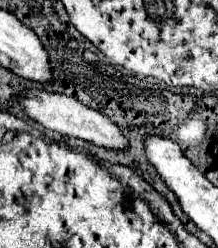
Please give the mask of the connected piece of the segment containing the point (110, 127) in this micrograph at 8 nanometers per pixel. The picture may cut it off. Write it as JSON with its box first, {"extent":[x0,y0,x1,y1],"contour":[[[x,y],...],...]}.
{"extent":[22,90,130,150],"contour":[[[28,90],[22,98],[22,108],[26,110],[26,114],[32,120],[36,120],[44,128],[56,130],[60,134],[86,140],[86,142],[102,146],[106,150],[128,150],[130,148],[128,138],[120,132],[116,122],[112,122],[106,114],[100,114],[98,110],[90,110],[82,102],[78,102],[76,98],[70,98],[66,94],[54,94],[54,92],[46,92],[46,90]]]}

